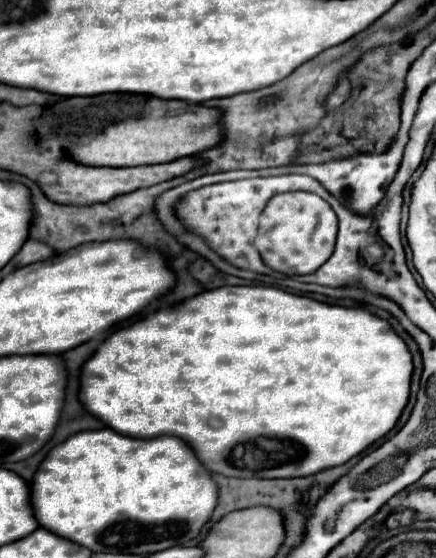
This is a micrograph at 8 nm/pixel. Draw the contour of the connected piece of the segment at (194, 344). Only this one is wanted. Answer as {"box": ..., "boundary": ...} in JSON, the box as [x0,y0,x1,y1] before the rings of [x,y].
{"box":[81,287,413,479],"boundary":[[[219,287],[203,291],[193,299],[187,299],[175,307],[163,305],[149,317],[115,331],[107,337],[93,357],[83,365],[81,373],[81,401],[89,413],[99,417],[107,427],[129,437],[151,439],[157,435],[175,435],[187,441],[201,463],[209,467],[211,473],[221,473],[229,477],[257,477],[257,479],[291,479],[307,477],[319,471],[339,467],[365,451],[369,445],[385,437],[399,421],[403,409],[407,407],[411,395],[411,375],[413,375],[413,355],[405,341],[393,331],[389,321],[369,313],[361,307],[341,307],[321,303],[303,295],[285,293],[277,287]]]}

